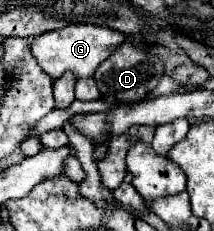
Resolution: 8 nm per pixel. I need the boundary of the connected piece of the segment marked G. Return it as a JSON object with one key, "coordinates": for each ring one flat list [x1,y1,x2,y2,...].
{"coordinates":[[68,24,60,30,44,32,36,36,30,44,32,56,38,60,38,66,52,78,58,80,64,72,74,72,76,78,90,78,94,70,124,42,124,34,94,24]]}

